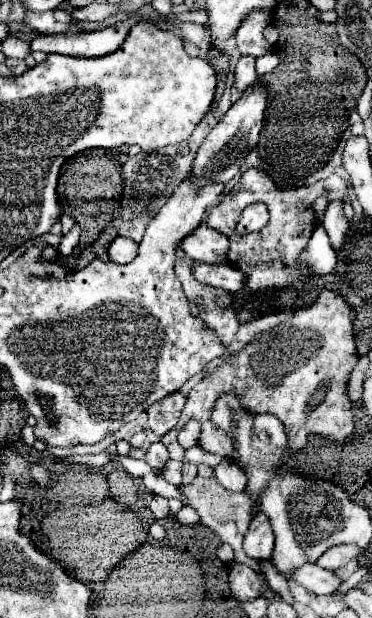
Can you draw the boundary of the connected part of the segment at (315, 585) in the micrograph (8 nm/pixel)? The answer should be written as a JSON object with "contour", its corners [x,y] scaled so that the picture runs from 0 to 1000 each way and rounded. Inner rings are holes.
{"contour":[[[820,909],[798,922],[788,922],[788,939],[841,961],[890,961],[917,945],[917,939],[906,939],[890,922],[863,922],[836,909]]]}

